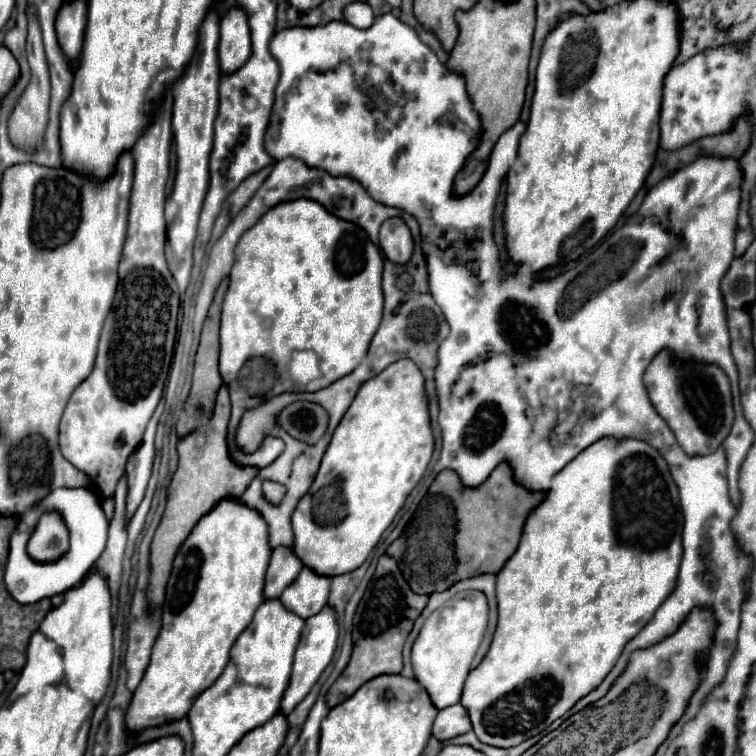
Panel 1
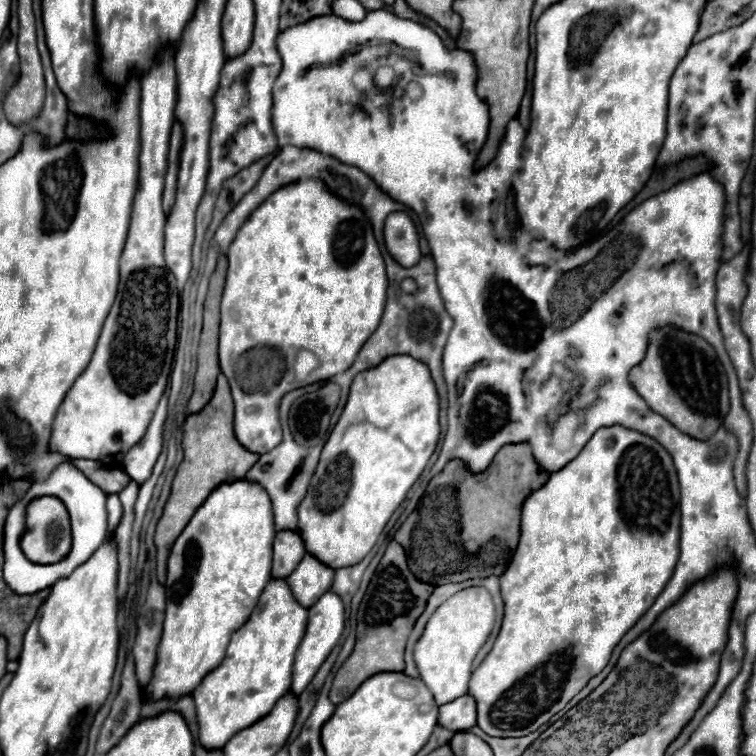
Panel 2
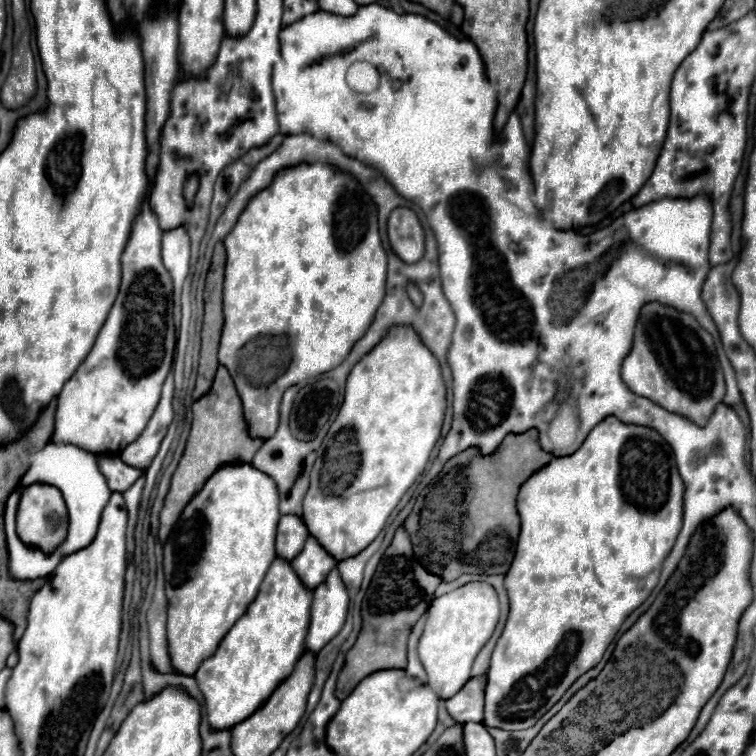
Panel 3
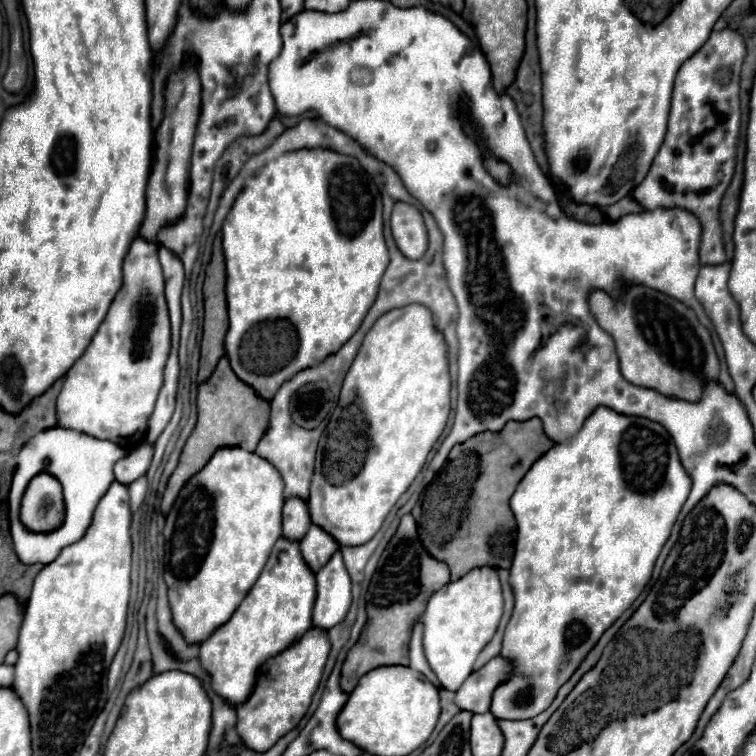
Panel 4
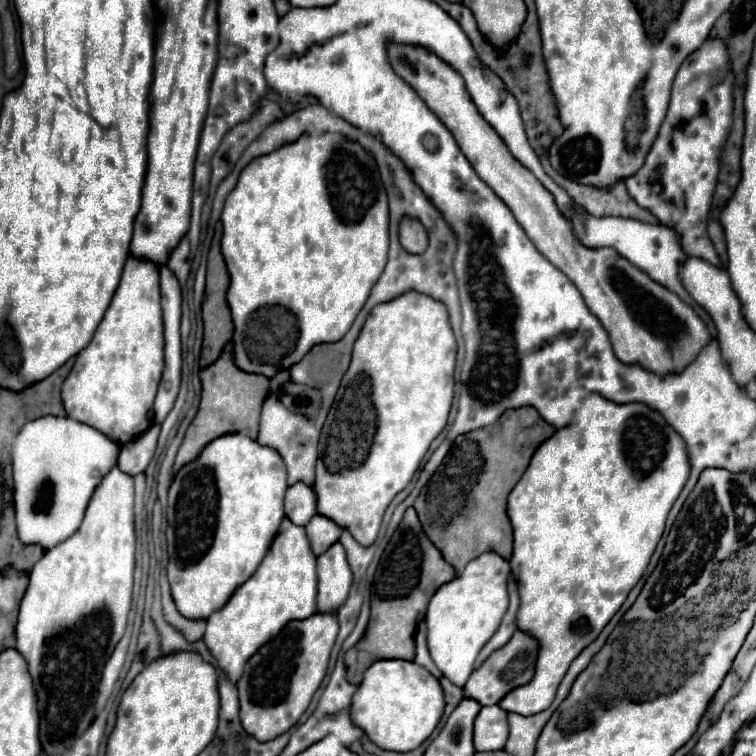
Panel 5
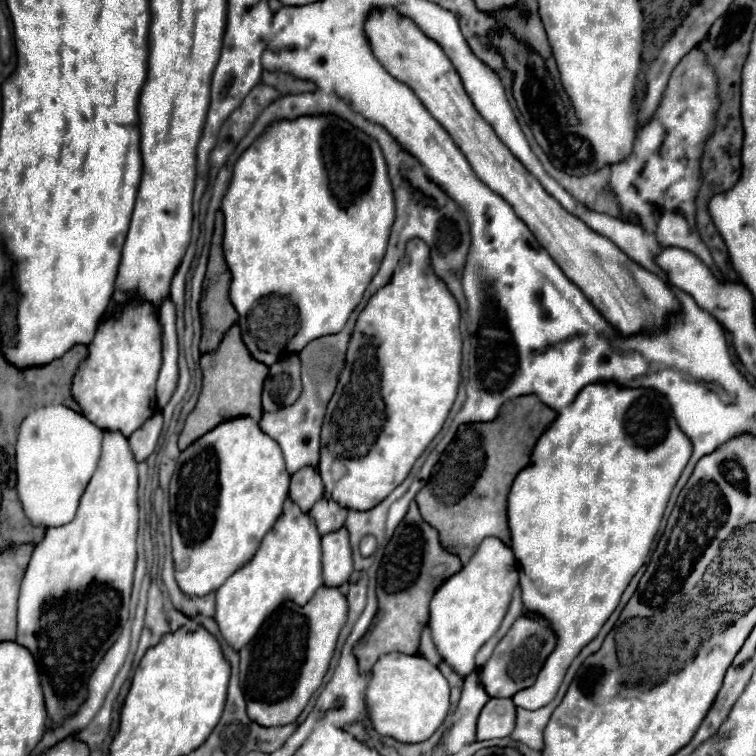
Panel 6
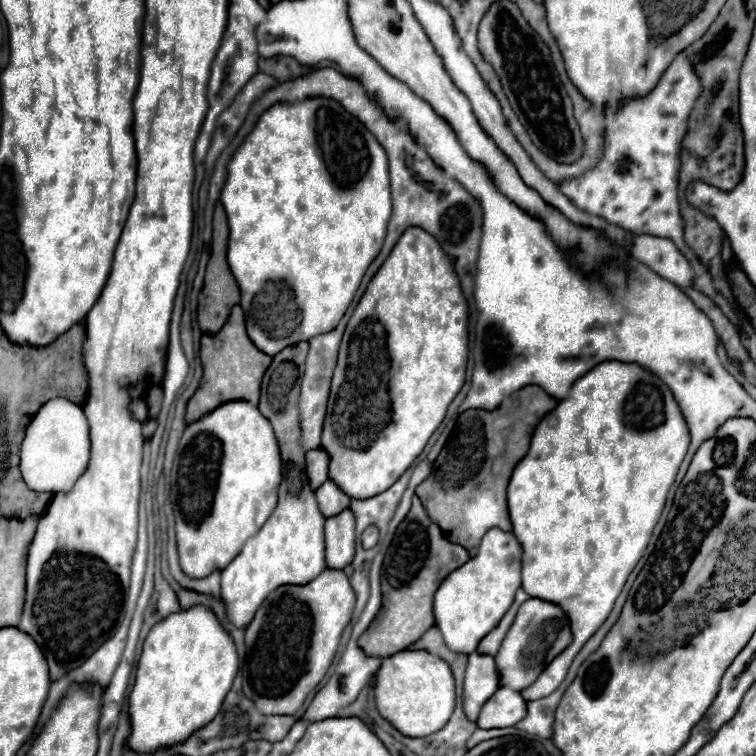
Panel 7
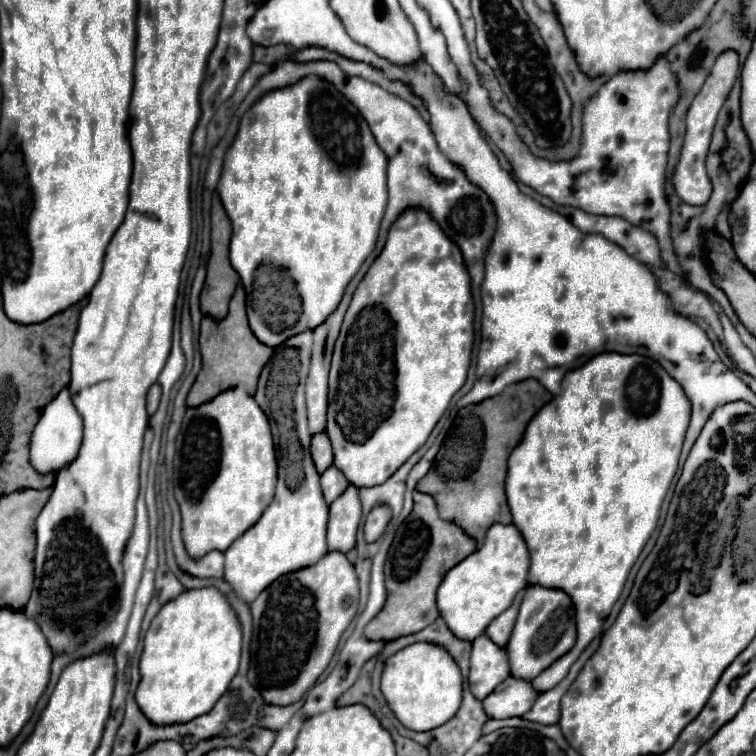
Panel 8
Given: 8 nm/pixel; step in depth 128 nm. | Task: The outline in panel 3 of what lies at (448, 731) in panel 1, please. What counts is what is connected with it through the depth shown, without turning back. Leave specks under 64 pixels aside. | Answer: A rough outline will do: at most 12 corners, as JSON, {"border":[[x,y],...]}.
{"border":[[486,674],[446,700],[456,722],[482,722]]}

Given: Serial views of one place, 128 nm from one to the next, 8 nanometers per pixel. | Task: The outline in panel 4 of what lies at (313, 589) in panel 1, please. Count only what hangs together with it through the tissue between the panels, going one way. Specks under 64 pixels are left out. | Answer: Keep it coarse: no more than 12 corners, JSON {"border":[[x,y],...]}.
{"border":[[312,524],[302,552],[314,574],[338,550],[338,542]]}

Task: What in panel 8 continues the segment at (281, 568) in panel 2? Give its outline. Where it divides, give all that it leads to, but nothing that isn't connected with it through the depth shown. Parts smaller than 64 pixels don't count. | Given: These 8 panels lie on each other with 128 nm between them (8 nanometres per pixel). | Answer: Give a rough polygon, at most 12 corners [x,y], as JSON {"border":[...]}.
{"border":[[326,430],[312,436],[310,452],[322,474],[334,458]]}

